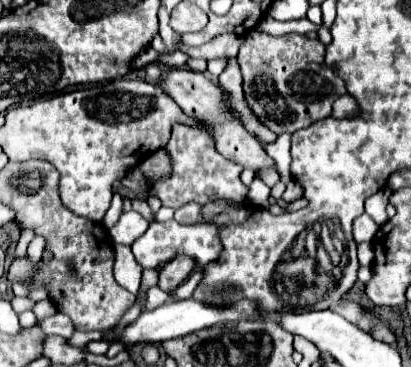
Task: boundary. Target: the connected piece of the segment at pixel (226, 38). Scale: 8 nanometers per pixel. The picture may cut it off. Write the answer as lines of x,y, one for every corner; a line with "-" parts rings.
222,34
222,36
216,36
212,42
206,42
204,46
198,46
198,48
182,46
182,52
190,54
192,58
212,60
212,58
220,58
220,56
236,56
240,44
242,44
242,36

